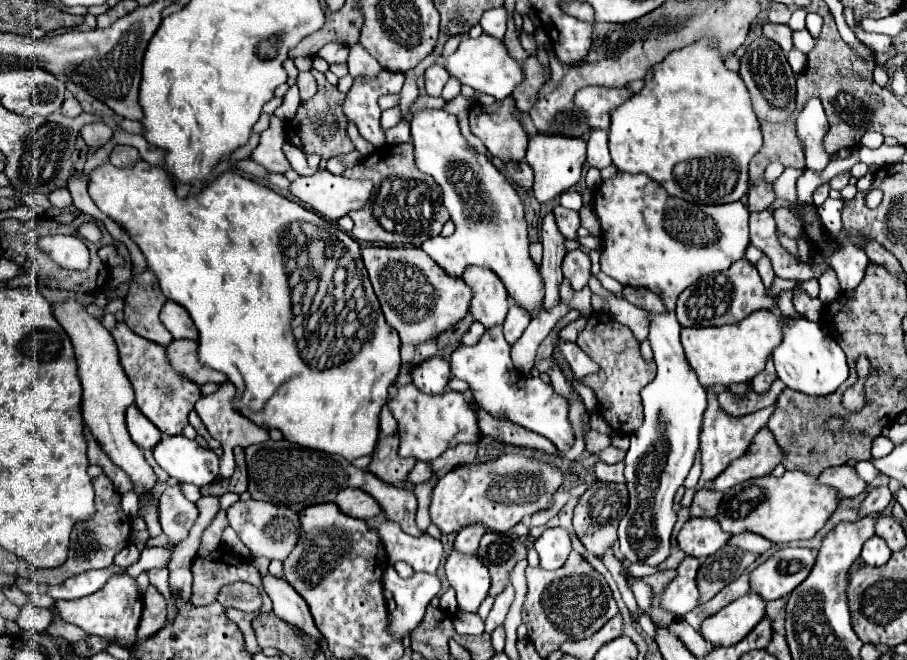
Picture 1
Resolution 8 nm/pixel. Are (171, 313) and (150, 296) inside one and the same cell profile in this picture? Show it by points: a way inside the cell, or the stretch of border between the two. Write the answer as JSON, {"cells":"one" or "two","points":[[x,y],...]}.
{"cells":"two","points":[[167,300],[159,317],[162,324],[172,334],[173,339]]}

